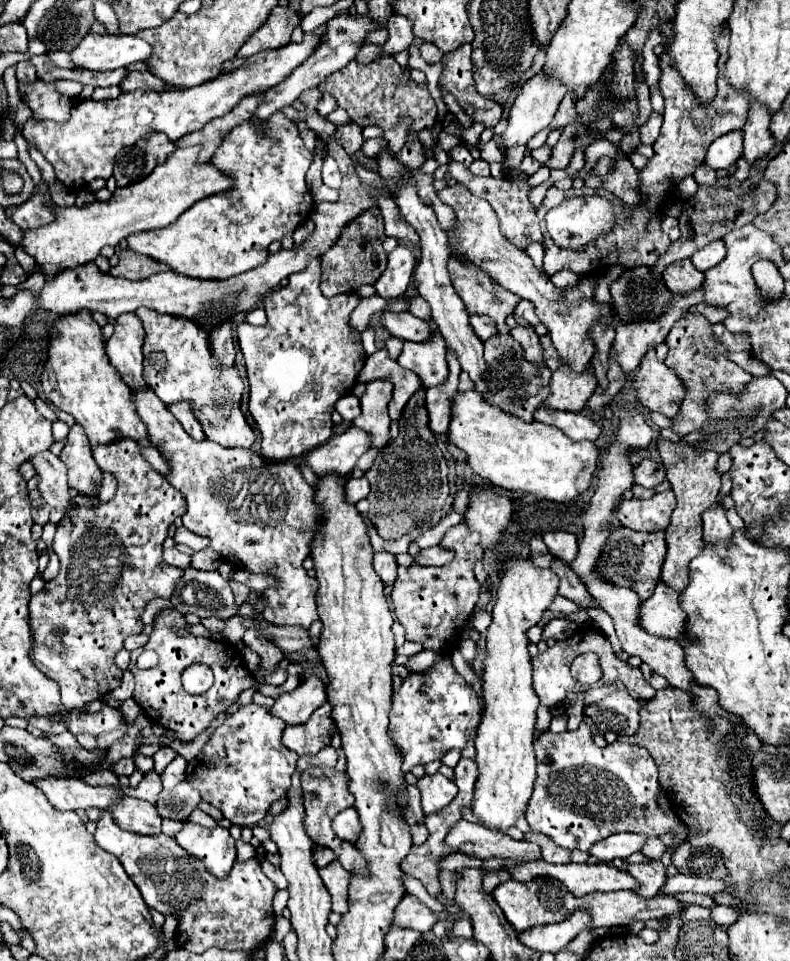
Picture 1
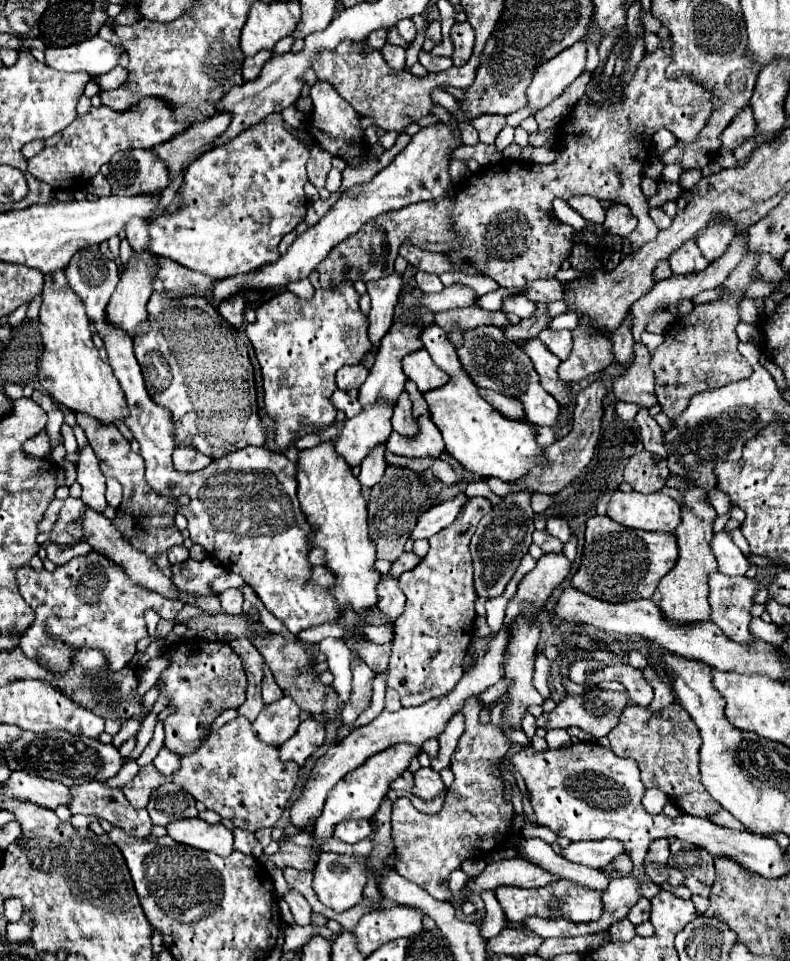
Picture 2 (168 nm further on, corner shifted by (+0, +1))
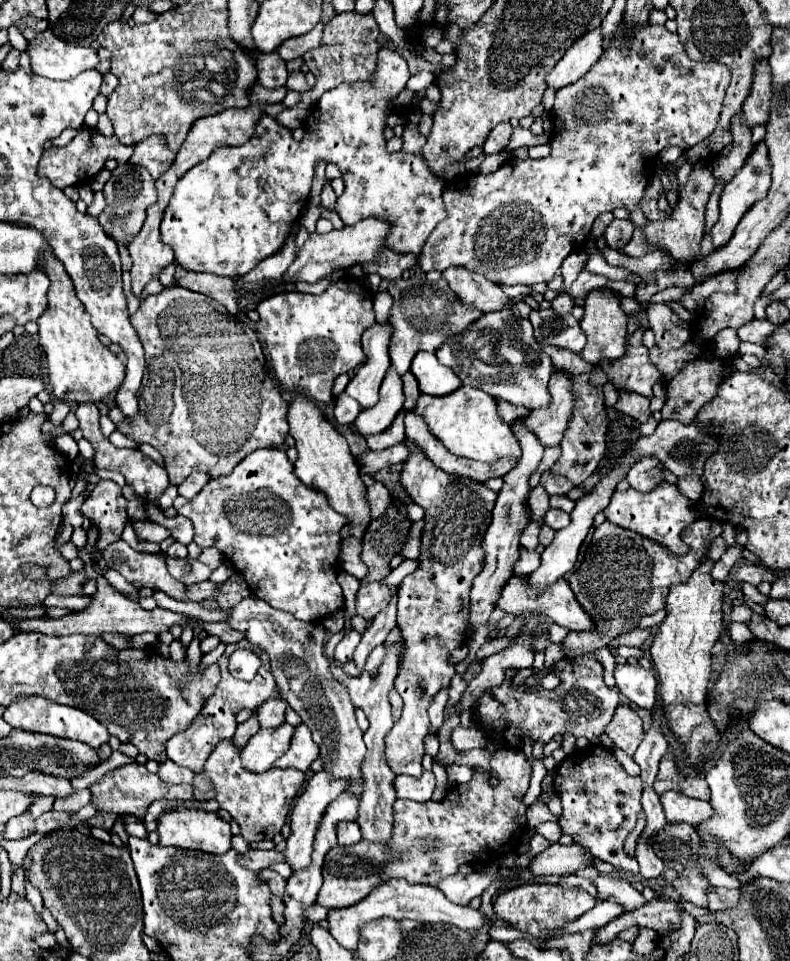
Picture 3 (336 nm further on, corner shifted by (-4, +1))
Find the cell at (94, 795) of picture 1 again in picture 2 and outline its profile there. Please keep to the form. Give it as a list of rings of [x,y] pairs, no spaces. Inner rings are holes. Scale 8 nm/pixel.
[[[14,771],[2,785],[2,793],[10,799],[30,801],[46,809],[56,809],[70,801],[66,785],[50,783],[50,779],[38,779],[38,775],[30,775],[30,771]]]

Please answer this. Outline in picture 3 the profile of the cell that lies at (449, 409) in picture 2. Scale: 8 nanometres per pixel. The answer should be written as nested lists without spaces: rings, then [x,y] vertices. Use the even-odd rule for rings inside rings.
[[[462,385],[462,389],[452,391],[444,397],[421,394],[416,403],[416,413],[424,415],[430,431],[446,445],[446,449],[458,457],[494,463],[496,459],[510,459],[518,465],[522,451],[518,439],[498,415],[498,403],[492,395],[486,395],[482,389]]]

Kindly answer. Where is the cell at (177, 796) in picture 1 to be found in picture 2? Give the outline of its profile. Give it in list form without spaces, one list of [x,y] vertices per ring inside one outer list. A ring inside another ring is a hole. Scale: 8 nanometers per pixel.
[[[166,783],[158,787],[150,797],[150,803],[146,809],[154,825],[168,825],[178,819],[198,817],[196,799],[174,783]]]

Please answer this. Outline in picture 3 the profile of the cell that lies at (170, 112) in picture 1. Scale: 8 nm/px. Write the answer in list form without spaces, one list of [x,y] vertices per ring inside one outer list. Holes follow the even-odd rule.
[[[82,125],[78,129],[78,135],[68,145],[50,147],[48,151],[42,153],[42,159],[38,163],[38,175],[50,179],[52,185],[58,189],[64,189],[68,185],[76,187],[76,185],[82,185],[82,183],[88,183],[90,179],[94,179],[104,169],[104,163],[108,159],[116,159],[118,163],[126,163],[130,159],[132,151],[134,151],[134,145],[126,147],[124,143],[118,143],[116,135],[106,137],[96,127]]]

